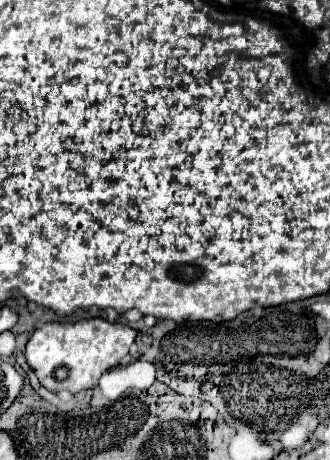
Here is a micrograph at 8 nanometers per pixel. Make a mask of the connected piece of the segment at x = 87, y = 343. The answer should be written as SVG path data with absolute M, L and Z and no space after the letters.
M83 318L77 322L47 322L39 326L27 342L27 362L35 370L39 382L53 392L69 390L73 394L93 388L101 374L119 366L121 358L129 354L137 332L121 322L107 322L105 318Z

